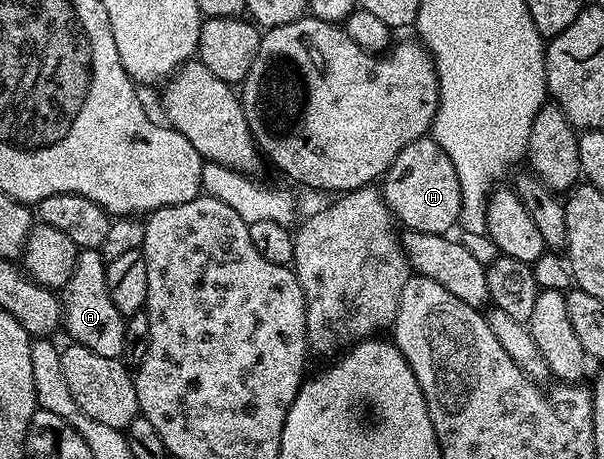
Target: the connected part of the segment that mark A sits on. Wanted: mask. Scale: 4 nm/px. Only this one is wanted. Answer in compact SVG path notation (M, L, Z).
M79 250L76 269L72 269L72 277L68 277L68 285L60 295L64 331L71 335L73 342L92 349L92 353L100 353L100 357L122 359L126 349L126 319L120 309L112 305L106 264L101 250Z

